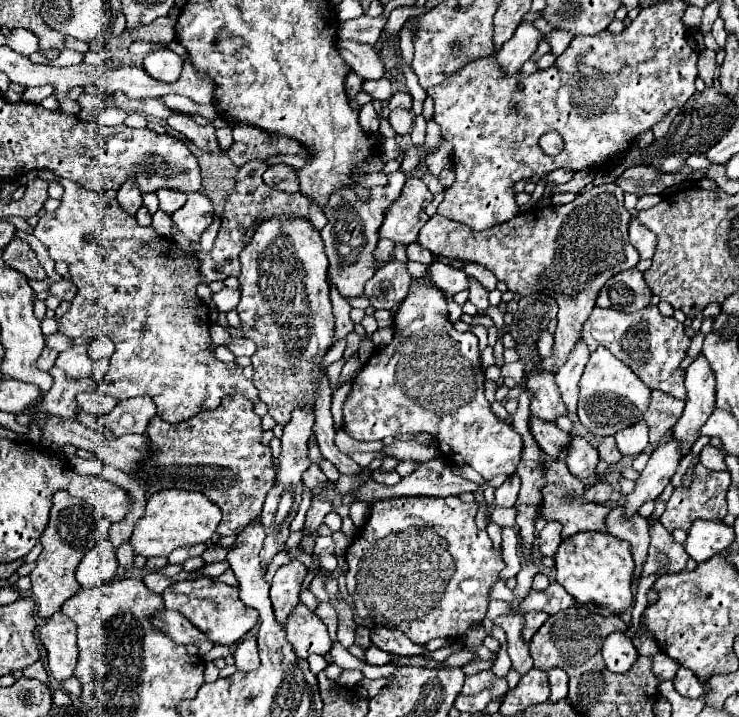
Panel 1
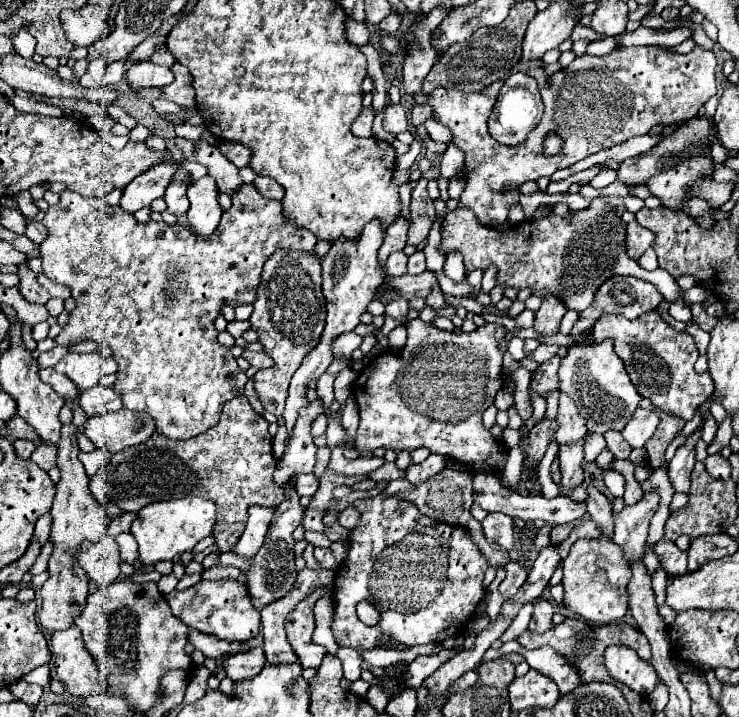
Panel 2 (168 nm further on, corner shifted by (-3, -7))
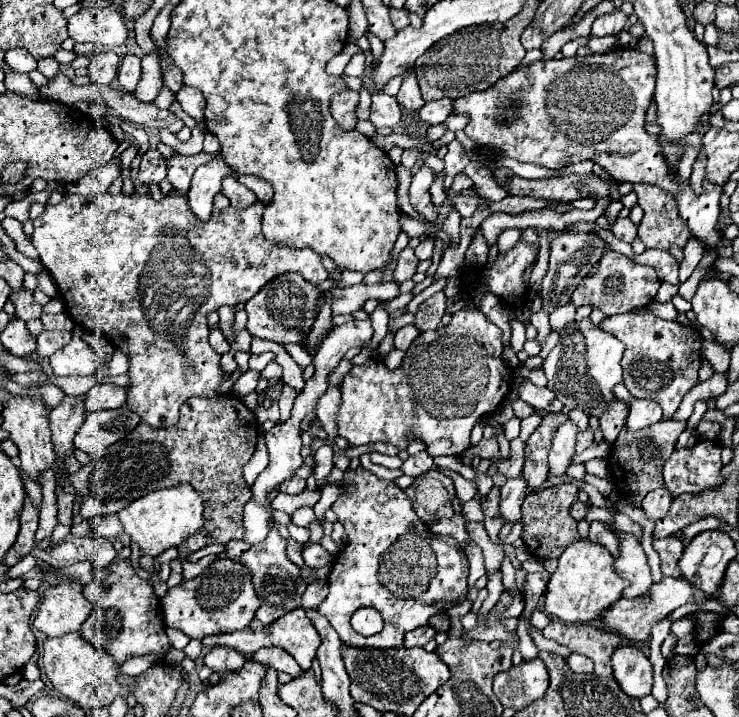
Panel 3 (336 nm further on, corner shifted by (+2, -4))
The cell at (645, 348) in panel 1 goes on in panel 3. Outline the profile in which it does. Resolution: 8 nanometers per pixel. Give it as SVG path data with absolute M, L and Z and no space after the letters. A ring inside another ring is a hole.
M652 313L612 315L600 327L618 337L626 345L622 369L624 369L624 385L632 393L632 397L652 399L660 403L664 409L664 419L670 419L678 409L682 397L694 385L698 385L698 369L702 357L700 331L692 329L690 325L680 325L678 321L658 319Z

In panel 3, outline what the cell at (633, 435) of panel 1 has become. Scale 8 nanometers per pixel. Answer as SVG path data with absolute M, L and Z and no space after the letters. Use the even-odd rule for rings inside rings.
M632 399L630 413L626 419L626 427L632 431L644 429L652 423L658 423L662 419L662 409L652 399Z

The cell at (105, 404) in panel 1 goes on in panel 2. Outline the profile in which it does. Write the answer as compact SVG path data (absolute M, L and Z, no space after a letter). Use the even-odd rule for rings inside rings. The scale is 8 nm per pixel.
M93 386L79 394L79 406L91 418L107 412L117 412L123 408L123 402L121 402L121 396L117 396L111 388Z

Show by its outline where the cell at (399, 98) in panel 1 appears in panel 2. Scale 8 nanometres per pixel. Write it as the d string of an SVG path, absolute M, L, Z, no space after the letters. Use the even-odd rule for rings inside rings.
M415 104L415 106L413 106L413 110L411 110L411 122L413 122L413 126L423 124L427 118L433 118L433 112L431 112L429 104L423 104L423 106Z

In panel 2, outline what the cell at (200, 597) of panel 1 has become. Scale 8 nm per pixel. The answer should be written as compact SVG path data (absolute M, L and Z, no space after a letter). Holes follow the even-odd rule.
M201 580L199 584L179 592L173 590L167 596L167 602L171 606L173 616L183 620L189 628L195 628L205 634L213 634L227 642L247 642L255 638L261 630L259 610L253 606L251 596L247 592L247 586L235 580Z

